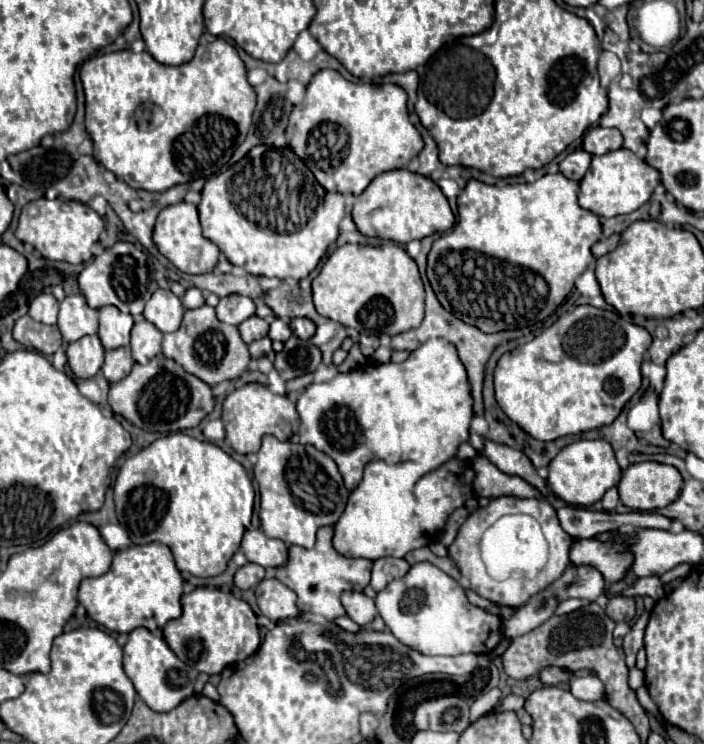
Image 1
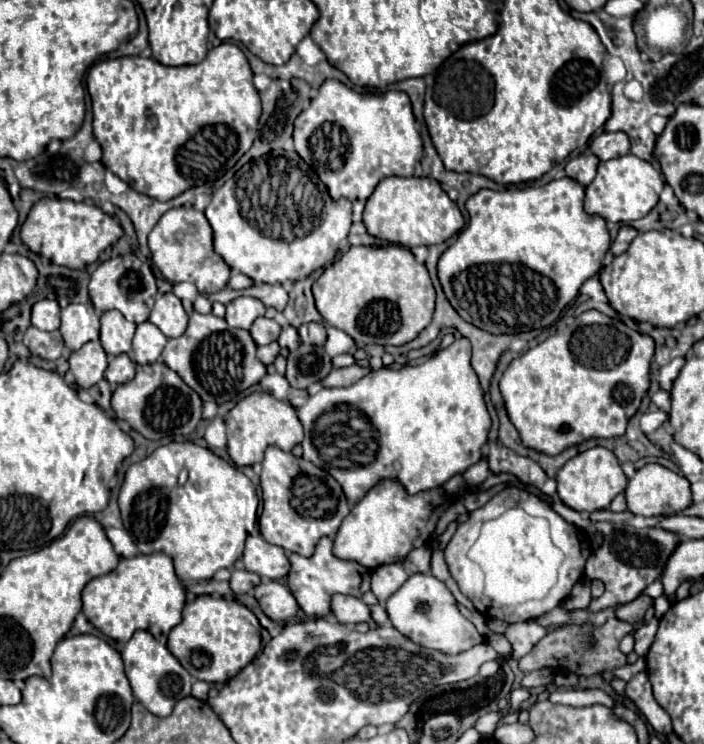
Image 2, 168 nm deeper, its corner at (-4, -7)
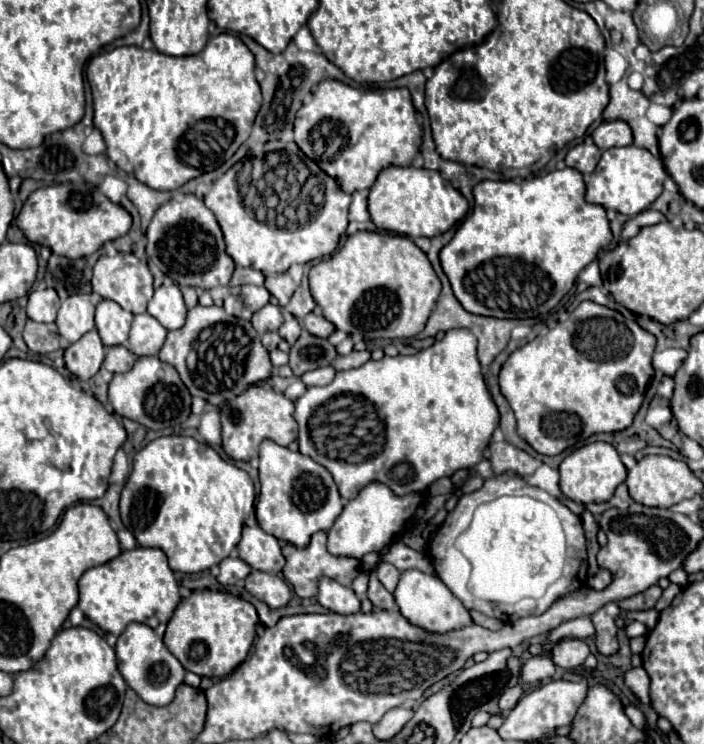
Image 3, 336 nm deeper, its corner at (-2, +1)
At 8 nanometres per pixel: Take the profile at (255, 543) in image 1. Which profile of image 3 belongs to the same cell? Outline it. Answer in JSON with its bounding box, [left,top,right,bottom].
[237,526,285,574]

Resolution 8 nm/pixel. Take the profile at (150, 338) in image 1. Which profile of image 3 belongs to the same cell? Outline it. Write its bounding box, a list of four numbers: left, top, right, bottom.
[127,312,167,356]

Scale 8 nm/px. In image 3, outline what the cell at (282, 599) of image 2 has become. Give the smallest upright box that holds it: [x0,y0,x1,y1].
[245,570,291,608]

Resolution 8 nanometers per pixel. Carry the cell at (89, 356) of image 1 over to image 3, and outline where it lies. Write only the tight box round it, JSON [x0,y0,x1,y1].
[65,330,105,380]

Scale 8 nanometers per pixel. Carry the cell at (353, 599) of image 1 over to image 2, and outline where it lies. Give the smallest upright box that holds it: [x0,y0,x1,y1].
[331,596,371,624]

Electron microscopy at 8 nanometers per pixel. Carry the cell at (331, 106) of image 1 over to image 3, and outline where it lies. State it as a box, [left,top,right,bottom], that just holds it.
[295,80,421,194]

